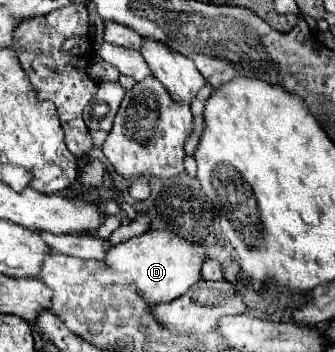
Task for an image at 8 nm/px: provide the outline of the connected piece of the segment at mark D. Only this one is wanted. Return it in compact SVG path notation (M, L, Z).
M146 231L144 235L114 245L104 257L104 263L110 269L116 269L120 273L130 273L136 293L148 305L168 303L184 295L196 281L200 281L202 261L204 261L204 249L200 245L188 243L168 231Z

